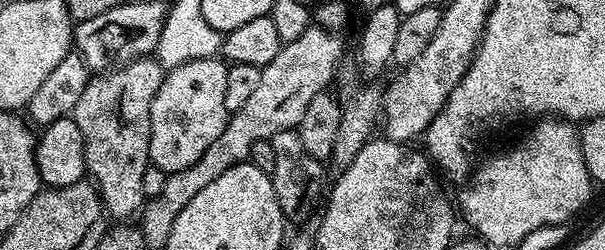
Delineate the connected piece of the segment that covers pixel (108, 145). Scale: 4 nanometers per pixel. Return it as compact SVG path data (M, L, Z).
M138 57L118 65L111 71L97 73L83 89L83 97L75 101L72 119L83 133L85 170L101 195L101 205L117 221L129 221L146 202L143 173L151 165L151 101L159 93L166 72L153 57Z

